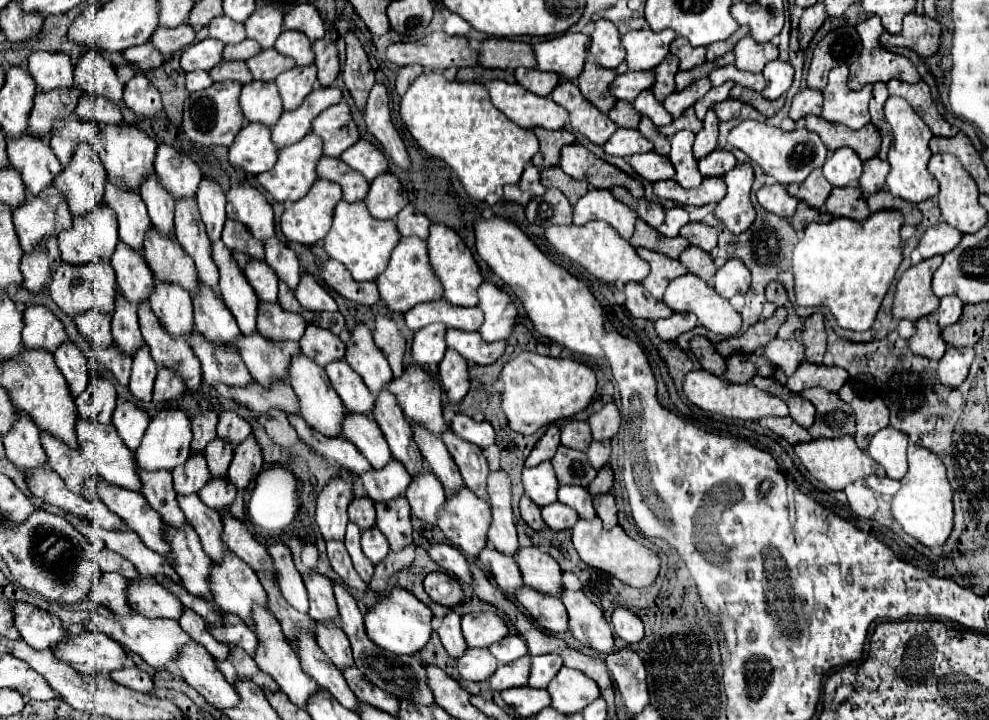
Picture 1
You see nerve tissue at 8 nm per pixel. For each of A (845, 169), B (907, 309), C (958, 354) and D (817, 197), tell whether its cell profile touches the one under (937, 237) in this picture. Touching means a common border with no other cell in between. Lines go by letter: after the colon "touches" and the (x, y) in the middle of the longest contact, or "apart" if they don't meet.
A: apart
B: touches (933, 255)
C: apart
D: apart

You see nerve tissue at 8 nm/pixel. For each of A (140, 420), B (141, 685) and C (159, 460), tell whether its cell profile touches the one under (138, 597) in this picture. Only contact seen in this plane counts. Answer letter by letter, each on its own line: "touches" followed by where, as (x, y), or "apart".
A: apart
B: apart
C: apart

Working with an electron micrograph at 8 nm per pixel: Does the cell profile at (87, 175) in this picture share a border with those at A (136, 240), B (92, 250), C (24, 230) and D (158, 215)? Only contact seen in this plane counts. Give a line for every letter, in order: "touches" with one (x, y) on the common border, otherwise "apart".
A: touches (103, 190)
B: touches (86, 212)
C: touches (64, 197)
D: apart

